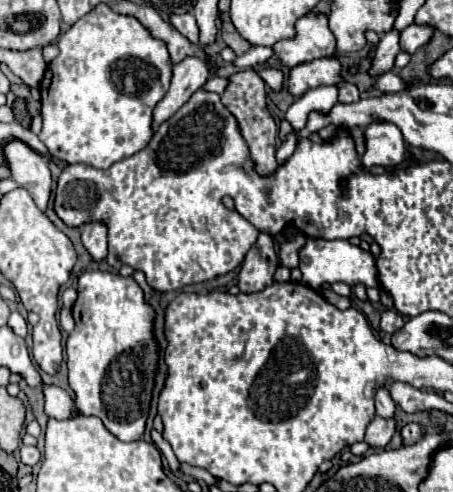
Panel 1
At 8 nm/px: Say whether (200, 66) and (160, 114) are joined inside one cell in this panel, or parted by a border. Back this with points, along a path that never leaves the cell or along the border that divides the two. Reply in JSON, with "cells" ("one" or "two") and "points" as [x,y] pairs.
{"cells":"one","points":[[179,88]]}

